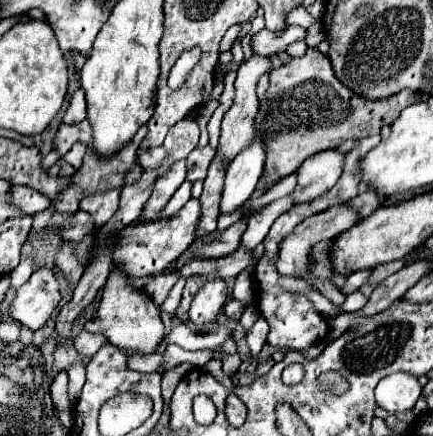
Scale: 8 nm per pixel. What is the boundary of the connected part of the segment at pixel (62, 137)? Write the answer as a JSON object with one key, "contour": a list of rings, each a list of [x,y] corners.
{"contour":[[[82,121],[78,125],[60,125],[56,137],[54,137],[54,151],[64,157],[70,147],[76,143],[76,141],[84,141],[90,145],[90,123],[88,121]]]}

